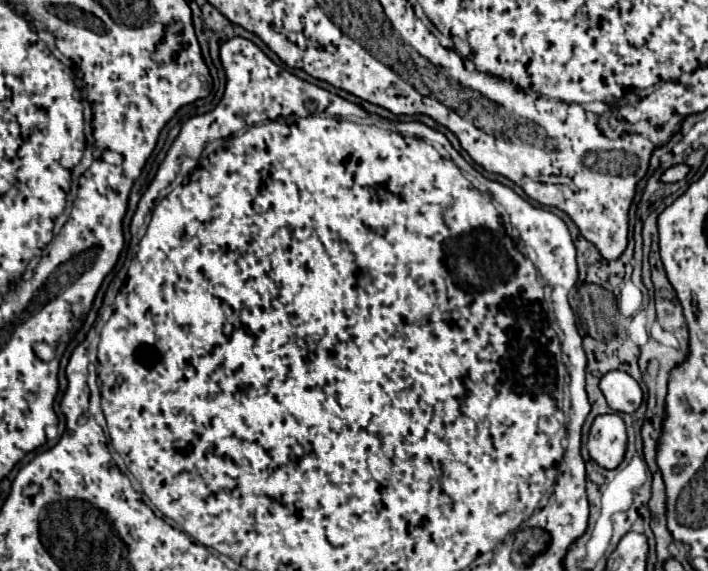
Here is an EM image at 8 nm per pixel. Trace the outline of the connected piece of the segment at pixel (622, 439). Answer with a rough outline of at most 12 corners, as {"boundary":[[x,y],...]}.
{"boundary":[[618,413],[594,419],[590,457],[616,469],[626,455],[626,425]]}

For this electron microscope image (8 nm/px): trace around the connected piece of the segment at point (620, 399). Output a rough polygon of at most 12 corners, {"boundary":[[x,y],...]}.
{"boundary":[[624,371],[606,373],[600,389],[618,413],[634,413],[644,399]]}

